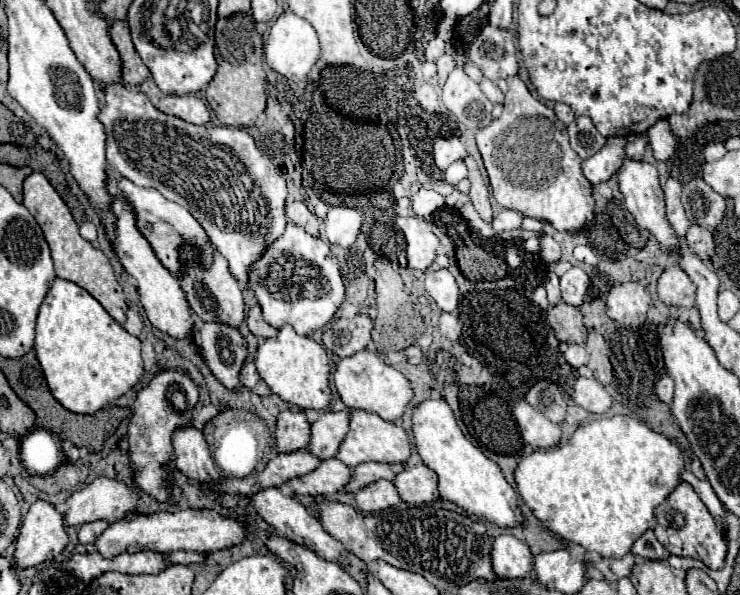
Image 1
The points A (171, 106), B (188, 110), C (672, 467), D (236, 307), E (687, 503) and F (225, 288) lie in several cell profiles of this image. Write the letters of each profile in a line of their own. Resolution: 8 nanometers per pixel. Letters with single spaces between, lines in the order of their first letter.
A B
C
D F
E

